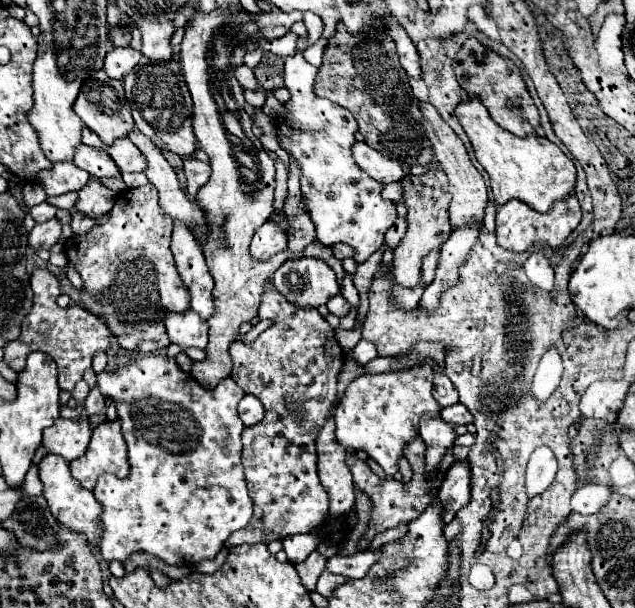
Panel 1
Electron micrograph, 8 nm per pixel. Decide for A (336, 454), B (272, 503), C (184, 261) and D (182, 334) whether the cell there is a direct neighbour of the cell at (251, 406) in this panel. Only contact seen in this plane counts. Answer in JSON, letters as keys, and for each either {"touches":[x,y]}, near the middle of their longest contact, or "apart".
{"A":"apart","B":{"touches":[262,406]},"C":"apart","D":"apart"}

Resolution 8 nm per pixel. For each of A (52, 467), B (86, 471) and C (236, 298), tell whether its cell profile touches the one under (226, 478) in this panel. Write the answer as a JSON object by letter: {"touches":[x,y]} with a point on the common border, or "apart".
{"A":{"touches":[98,516]},"B":{"touches":[127,458]},"C":{"touches":[202,385]}}

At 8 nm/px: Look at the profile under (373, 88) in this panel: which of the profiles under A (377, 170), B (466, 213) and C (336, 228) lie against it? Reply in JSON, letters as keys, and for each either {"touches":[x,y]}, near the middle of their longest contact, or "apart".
{"A":{"touches":[382,153]},"B":{"touches":[424,131]},"C":{"touches":[333,102]}}

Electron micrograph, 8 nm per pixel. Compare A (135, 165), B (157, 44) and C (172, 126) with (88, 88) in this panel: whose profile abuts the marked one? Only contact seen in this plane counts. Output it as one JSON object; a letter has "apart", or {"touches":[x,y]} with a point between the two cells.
{"A":{"touches":[116,139]},"B":"apart","C":{"touches":[128,104]}}

